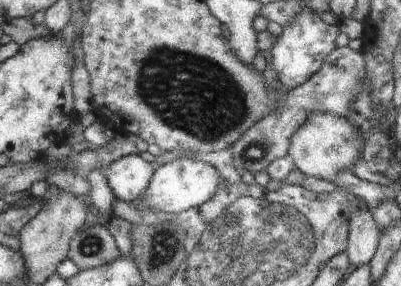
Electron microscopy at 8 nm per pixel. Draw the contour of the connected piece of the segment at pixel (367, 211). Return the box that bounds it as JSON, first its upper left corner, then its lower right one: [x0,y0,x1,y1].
[347,208,382,268]

